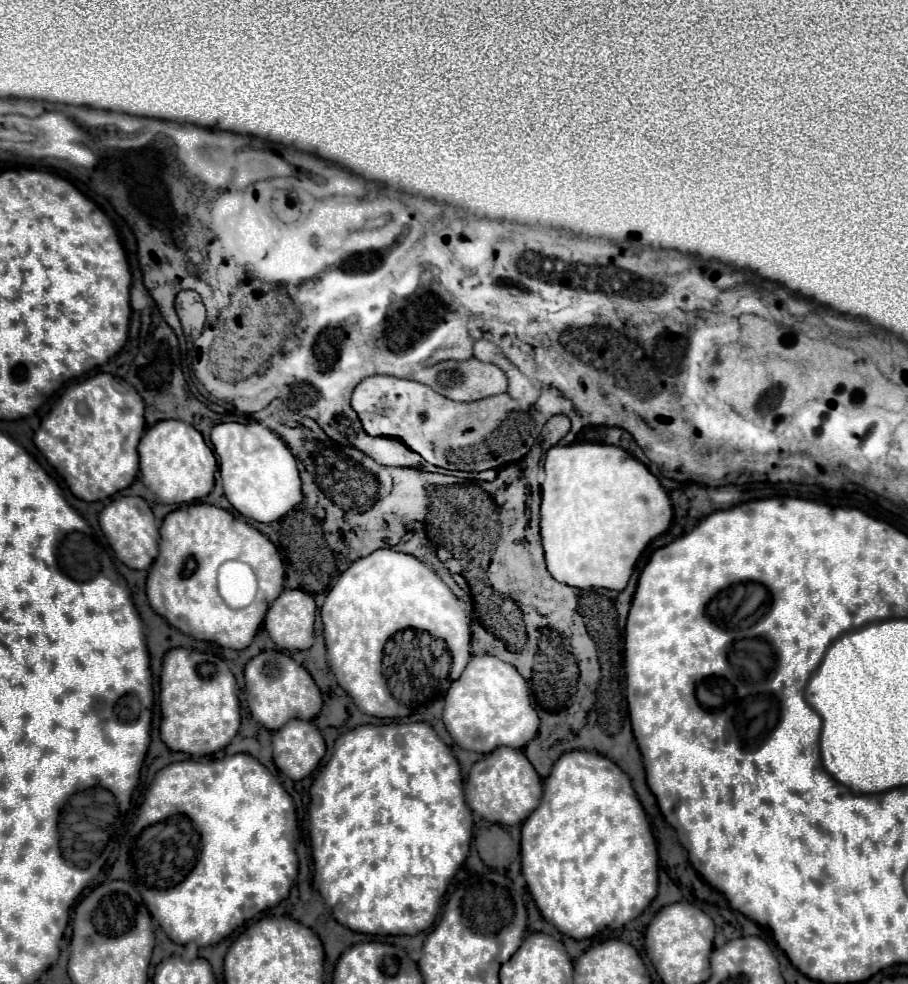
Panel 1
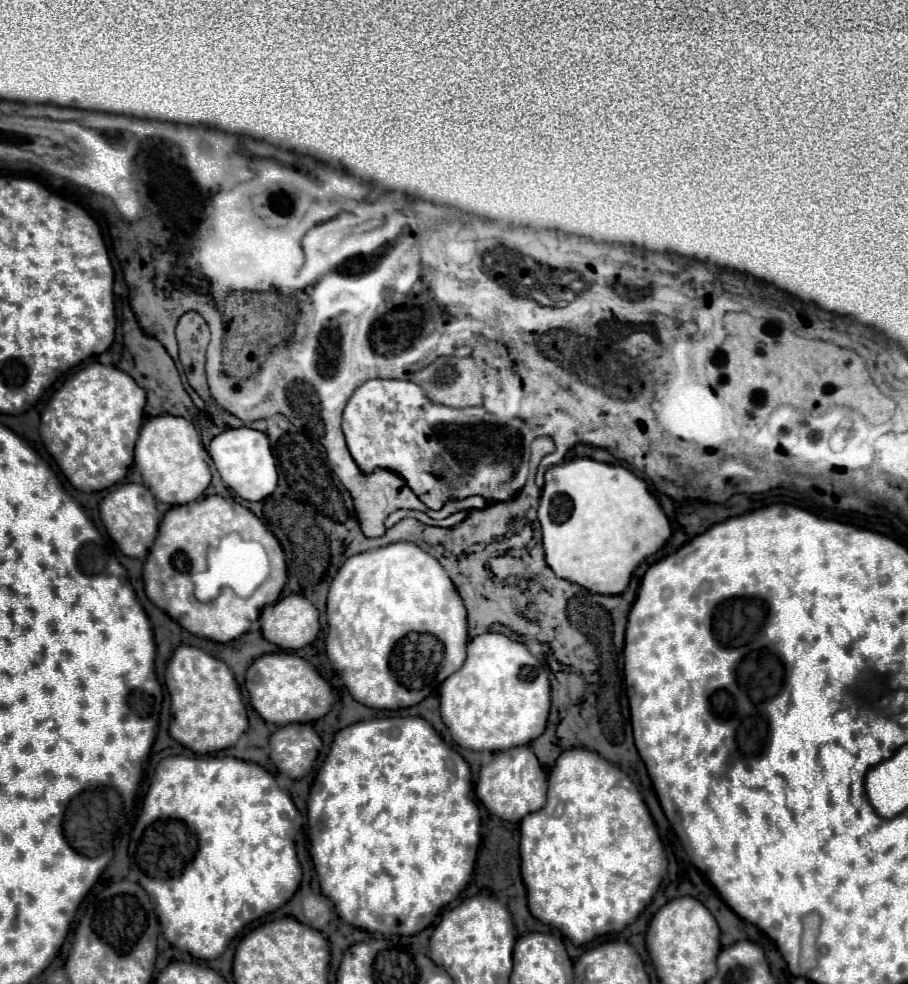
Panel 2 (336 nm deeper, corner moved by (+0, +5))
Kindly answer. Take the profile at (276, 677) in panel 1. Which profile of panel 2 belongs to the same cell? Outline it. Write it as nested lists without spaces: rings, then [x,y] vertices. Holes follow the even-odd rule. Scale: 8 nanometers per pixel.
[[[270,653],[258,657],[246,671],[246,689],[252,707],[268,723],[312,723],[324,717],[332,707],[332,689],[320,673],[302,657],[292,653]]]

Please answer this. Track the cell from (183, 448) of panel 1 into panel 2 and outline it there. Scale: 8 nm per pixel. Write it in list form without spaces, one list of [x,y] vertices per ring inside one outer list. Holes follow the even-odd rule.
[[[158,415],[148,419],[142,425],[140,437],[134,449],[134,461],[138,471],[142,473],[144,485],[150,487],[152,495],[162,503],[184,505],[200,499],[210,485],[210,467],[208,467],[208,453],[194,429],[182,417],[174,415]]]

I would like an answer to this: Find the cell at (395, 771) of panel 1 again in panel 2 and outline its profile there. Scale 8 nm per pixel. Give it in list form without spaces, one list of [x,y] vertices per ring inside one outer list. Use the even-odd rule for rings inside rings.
[[[422,717],[375,718],[370,721],[358,721],[340,729],[334,737],[326,763],[322,765],[308,797],[308,837],[312,845],[310,855],[314,861],[316,873],[320,877],[320,889],[330,901],[334,901],[338,915],[346,923],[370,933],[396,931],[398,935],[414,935],[430,926],[444,905],[452,903],[460,895],[460,891],[468,885],[470,875],[475,869],[477,854],[482,843],[480,834],[482,820],[480,809],[476,801],[472,801],[472,795],[474,795],[474,789],[472,789],[468,763],[456,751],[446,747],[442,737],[432,729],[432,725],[426,719]]]

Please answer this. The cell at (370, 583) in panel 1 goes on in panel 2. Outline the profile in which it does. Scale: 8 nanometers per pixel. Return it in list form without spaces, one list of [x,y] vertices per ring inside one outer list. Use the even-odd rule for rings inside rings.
[[[390,543],[346,559],[330,585],[326,615],[330,629],[326,637],[326,655],[350,695],[366,707],[386,711],[412,707],[426,699],[436,685],[464,665],[468,645],[466,607],[444,567],[414,543]]]

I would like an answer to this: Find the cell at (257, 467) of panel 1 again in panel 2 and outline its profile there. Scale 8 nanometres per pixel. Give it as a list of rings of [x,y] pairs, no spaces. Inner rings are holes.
[[[240,427],[240,429],[226,429],[216,435],[208,449],[214,465],[222,477],[222,483],[240,495],[246,501],[262,501],[266,499],[278,483],[278,471],[272,457],[272,449],[268,437],[256,429]]]

